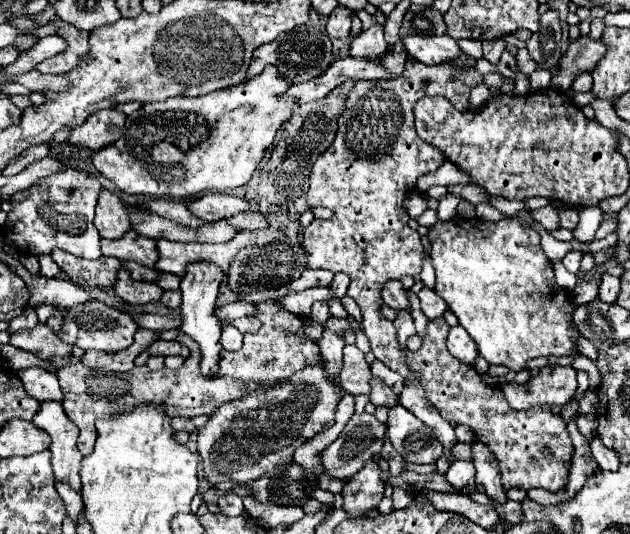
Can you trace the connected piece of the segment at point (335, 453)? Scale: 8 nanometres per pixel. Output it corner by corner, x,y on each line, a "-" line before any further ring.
354,414
348,424
344,426
344,430
340,432
340,436
322,450
320,458
324,464
324,474
332,476
332,478
350,478
354,476
362,464
366,464
366,460
374,458
376,454
380,454
382,444
384,444
384,434
386,434
386,426
380,424
376,420
376,416
372,414

